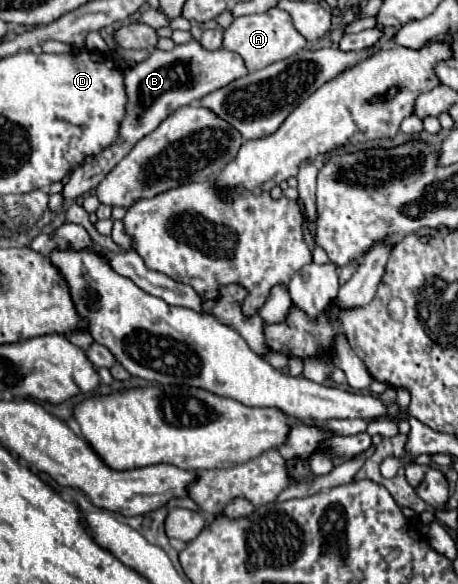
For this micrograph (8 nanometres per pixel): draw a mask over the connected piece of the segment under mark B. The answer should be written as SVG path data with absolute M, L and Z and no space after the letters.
M191 41L185 45L175 45L171 51L161 51L153 49L153 53L137 63L127 75L125 75L125 91L127 91L127 107L125 107L125 117L123 123L119 125L119 137L111 147L101 151L99 155L93 157L91 163L79 165L71 179L63 185L63 199L73 201L91 189L99 185L99 181L133 149L133 145L149 135L167 115L171 115L177 107L191 105L205 97L207 93L221 89L229 85L231 81L247 75L247 67L241 59L241 55L235 55L233 51L219 49L219 51L207 51L199 45L199 41Z

